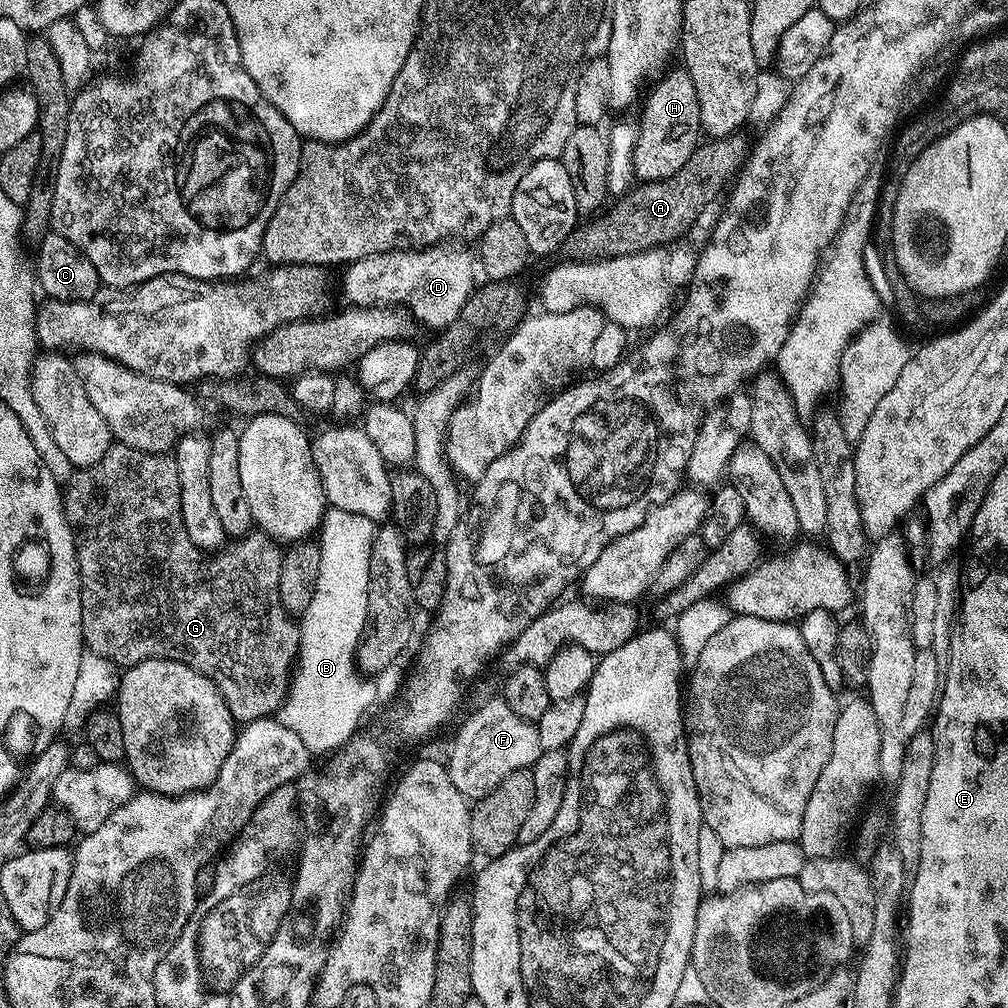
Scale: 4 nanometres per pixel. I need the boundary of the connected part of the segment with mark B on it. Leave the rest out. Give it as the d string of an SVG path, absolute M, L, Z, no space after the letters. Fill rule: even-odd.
M329 507L324 513L324 523L318 529L318 543L320 545L320 553L322 554L322 566L318 566L318 582L314 586L314 598L310 598L310 606L306 608L299 617L298 627L300 629L300 650L298 659L294 665L294 671L290 677L288 686L288 696L284 700L278 713L278 719L282 726L286 726L290 730L294 730L294 734L298 734L298 738L302 738L302 746L306 746L309 753L328 752L335 753L344 747L353 736L357 735L360 719L364 716L364 711L372 704L372 699L376 696L376 688L371 679L365 678L358 671L356 666L356 647L360 644L360 635L364 633L364 623L368 620L368 582L371 580L370 574L370 550L372 543L376 537L377 521L366 518L362 514L350 514L350 510L338 510Z

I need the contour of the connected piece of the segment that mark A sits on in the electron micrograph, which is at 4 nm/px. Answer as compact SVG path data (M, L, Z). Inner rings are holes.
M744 134L705 139L696 145L694 154L686 158L686 166L682 166L678 174L665 180L637 183L637 188L630 189L612 209L609 207L601 211L595 218L589 219L592 220L589 224L577 223L573 232L564 239L559 255L568 262L587 262L668 246L664 244L678 239L699 218L700 211L735 181L748 163L749 155L750 140L748 144Z

